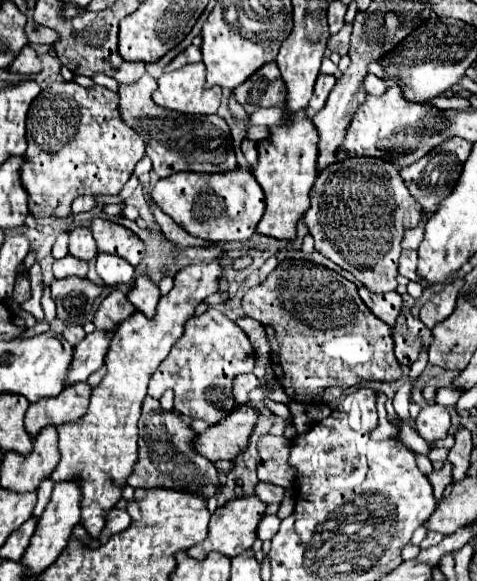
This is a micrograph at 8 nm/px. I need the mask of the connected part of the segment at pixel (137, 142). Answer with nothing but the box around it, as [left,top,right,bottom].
[21,81,145,217]

